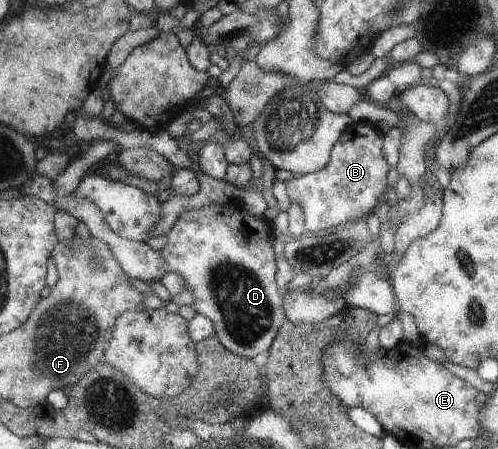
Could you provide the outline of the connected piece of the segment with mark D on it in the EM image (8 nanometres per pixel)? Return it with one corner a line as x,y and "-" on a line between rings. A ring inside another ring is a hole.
244,203
213,205
213,207
185,211
166,238
161,255
169,265
169,272
180,273
185,279
185,286
193,289
195,293
193,307
197,314
203,314
213,321
219,341
231,353
245,359
251,360
260,353
270,353
287,317
284,308
284,291
277,288
275,281
277,261
275,261
273,237
267,219
251,215

